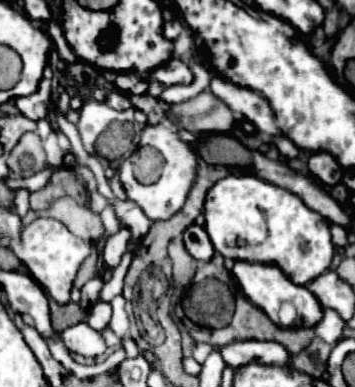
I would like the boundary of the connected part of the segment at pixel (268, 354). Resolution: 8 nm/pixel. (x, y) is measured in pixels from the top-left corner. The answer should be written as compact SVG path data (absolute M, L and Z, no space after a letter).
M257 340L231 342L231 344L221 346L219 354L223 356L225 364L231 366L233 370L237 370L249 362L289 366L289 352L277 342L257 342Z

